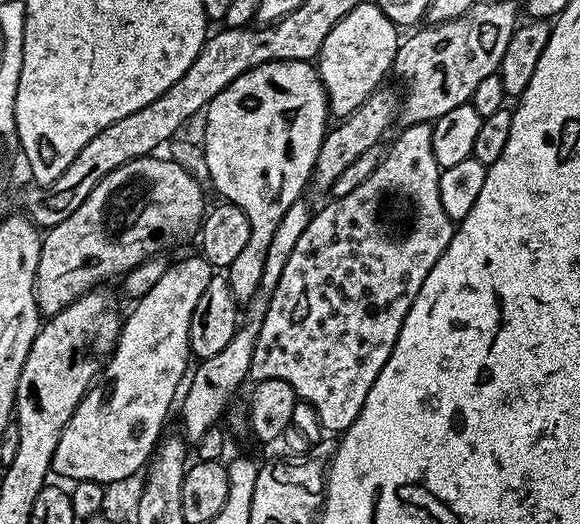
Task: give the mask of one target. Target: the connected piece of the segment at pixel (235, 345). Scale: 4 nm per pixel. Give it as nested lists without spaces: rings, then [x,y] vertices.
[[[303,199],[295,201],[293,207],[289,207],[289,211],[285,211],[285,219],[281,219],[281,223],[277,223],[277,231],[273,231],[273,243],[269,243],[269,251],[265,255],[265,271],[261,271],[261,283],[257,286],[257,295],[253,295],[253,299],[246,302],[245,314],[239,322],[238,329],[235,330],[233,339],[225,348],[221,351],[217,351],[217,355],[202,358],[202,360],[198,362],[199,366],[197,366],[196,369],[194,366],[193,372],[186,382],[185,392],[181,397],[181,405],[183,401],[184,431],[182,430],[182,432],[185,434],[188,442],[199,442],[202,436],[205,435],[205,431],[220,424],[221,420],[219,420],[219,416],[226,411],[227,404],[231,401],[231,396],[242,387],[243,380],[245,382],[248,380],[251,372],[251,360],[253,359],[253,347],[257,343],[257,335],[261,331],[261,323],[265,319],[265,311],[269,307],[273,291],[281,279],[281,271],[285,271],[285,263],[289,263],[289,255],[293,255],[293,247],[297,247],[297,239],[301,239],[301,231],[305,231],[305,227],[309,227],[309,223],[313,216],[313,209],[310,209],[305,202],[306,200]]]

